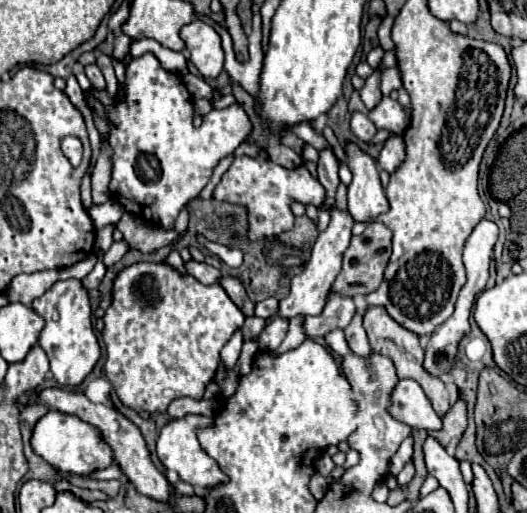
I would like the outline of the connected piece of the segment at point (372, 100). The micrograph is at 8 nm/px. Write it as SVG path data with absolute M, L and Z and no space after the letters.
M375 71L371 77L365 79L365 87L361 89L361 99L363 99L363 103L365 103L367 109L373 109L381 101L379 81L381 81L381 73L379 71Z

